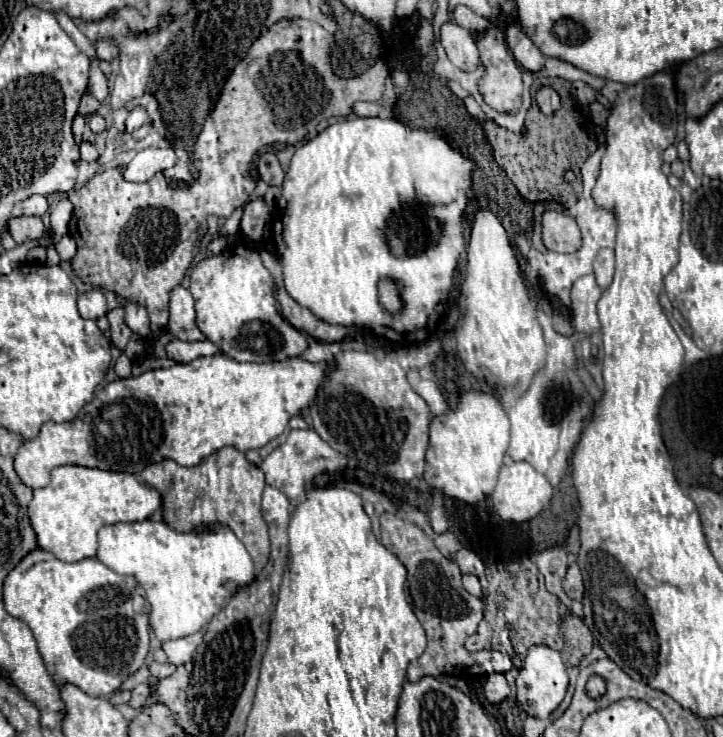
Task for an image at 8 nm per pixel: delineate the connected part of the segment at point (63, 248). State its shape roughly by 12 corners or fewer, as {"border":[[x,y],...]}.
{"border":[[66,234],[55,249],[62,261],[76,255],[77,245],[70,234]]}

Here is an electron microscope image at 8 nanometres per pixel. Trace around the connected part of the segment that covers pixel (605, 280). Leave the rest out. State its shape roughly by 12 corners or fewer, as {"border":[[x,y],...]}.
{"border":[[602,249],[594,259],[600,289],[614,277],[614,249]]}

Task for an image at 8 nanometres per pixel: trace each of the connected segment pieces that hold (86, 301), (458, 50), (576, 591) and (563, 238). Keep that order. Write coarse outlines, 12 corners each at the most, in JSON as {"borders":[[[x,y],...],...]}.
{"borders":[[[100,291],[78,295],[78,311],[84,319],[106,313],[106,299]],[[448,21],[440,43],[462,71],[478,67],[478,47],[468,29]],[[578,563],[568,567],[564,591],[570,599],[582,601],[584,583]],[[558,211],[542,217],[542,239],[550,251],[576,253],[580,227]]]}

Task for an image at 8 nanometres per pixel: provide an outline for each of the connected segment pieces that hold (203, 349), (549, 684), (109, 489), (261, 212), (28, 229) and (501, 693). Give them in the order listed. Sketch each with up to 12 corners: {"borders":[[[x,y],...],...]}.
{"borders":[[[174,339],[168,357],[178,363],[222,353],[212,341]],[[536,645],[516,677],[518,703],[548,719],[562,703],[562,653]],[[64,465],[34,491],[38,547],[74,563],[100,527],[146,521],[130,473]],[[264,199],[246,203],[242,233],[260,241],[268,215]],[[16,217],[8,231],[16,243],[40,239],[40,217]],[[502,673],[488,675],[484,695],[490,703],[502,703],[510,687]]]}

